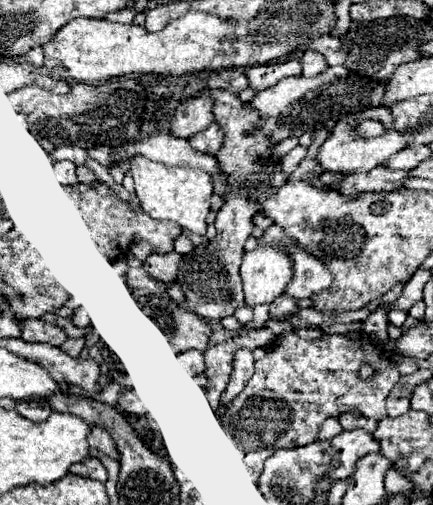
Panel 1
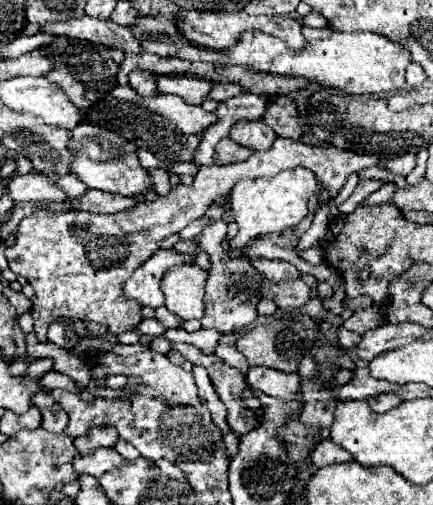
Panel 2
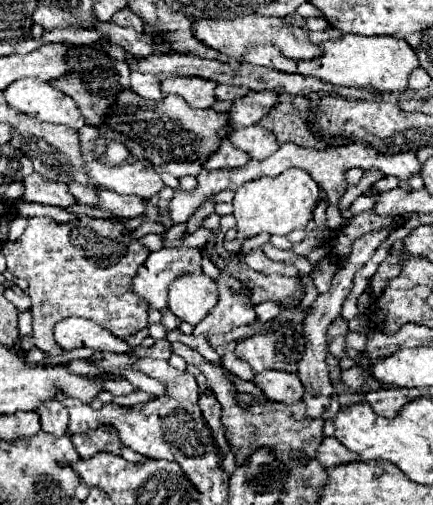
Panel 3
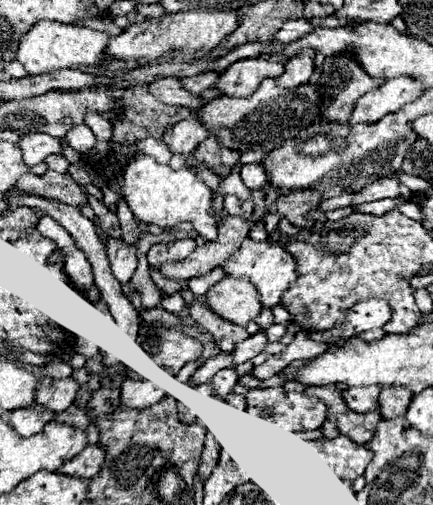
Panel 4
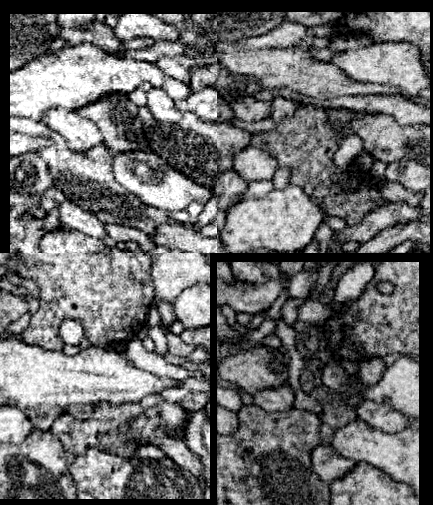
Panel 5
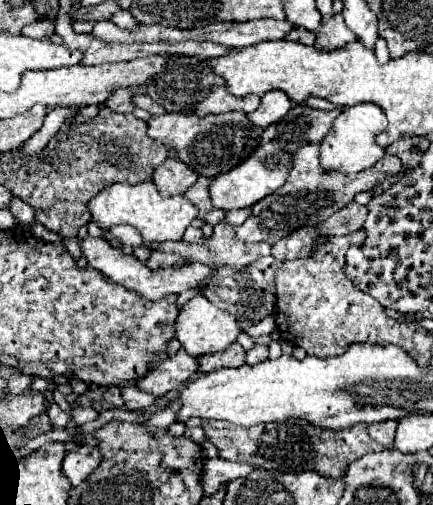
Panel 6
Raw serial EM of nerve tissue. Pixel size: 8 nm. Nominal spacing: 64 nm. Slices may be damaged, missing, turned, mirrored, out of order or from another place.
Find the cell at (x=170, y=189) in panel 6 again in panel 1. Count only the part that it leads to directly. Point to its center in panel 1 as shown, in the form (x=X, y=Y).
(x=193, y=114)

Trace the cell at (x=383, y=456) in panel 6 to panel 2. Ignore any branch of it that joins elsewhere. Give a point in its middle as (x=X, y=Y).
(x=34, y=465)

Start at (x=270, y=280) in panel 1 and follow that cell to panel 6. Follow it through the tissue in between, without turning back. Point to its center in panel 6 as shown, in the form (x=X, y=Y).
(x=202, y=329)

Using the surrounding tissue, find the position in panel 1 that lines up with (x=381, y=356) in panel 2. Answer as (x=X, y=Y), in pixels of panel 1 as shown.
(x=34, y=369)

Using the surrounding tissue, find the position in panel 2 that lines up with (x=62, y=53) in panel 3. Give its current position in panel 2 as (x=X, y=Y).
(x=62, y=53)

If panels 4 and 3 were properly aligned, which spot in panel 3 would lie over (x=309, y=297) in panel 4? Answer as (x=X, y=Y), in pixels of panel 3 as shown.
(x=130, y=306)

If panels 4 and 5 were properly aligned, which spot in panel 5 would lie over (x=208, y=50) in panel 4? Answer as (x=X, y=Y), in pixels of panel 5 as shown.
(x=231, y=74)

